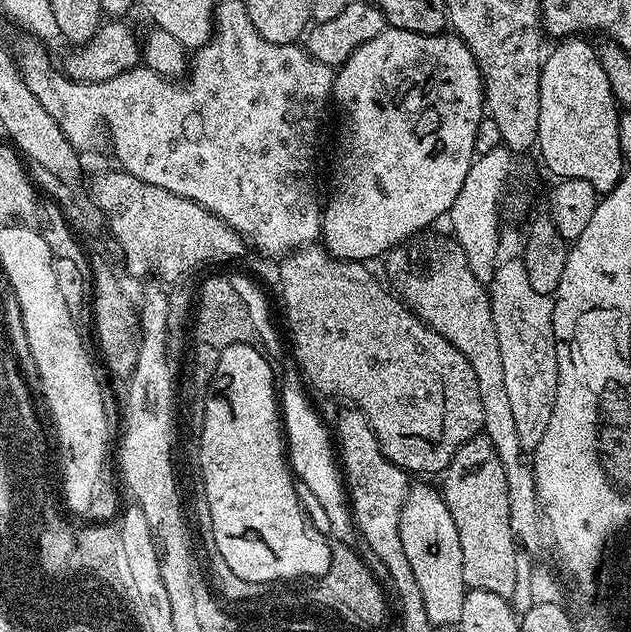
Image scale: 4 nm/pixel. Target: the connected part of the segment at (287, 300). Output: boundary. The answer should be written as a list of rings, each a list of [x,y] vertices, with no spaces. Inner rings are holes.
[[[315,243],[286,254],[277,262],[277,265],[278,281],[282,284],[282,305],[286,308],[286,321],[290,324],[290,337],[294,340],[294,353],[298,356],[296,365],[308,382],[309,388],[319,389],[326,397],[339,397],[340,400],[346,401],[342,403],[360,410],[368,419],[380,443],[382,454],[392,463],[405,469],[407,474],[435,473],[435,475],[441,475],[445,473],[448,463],[452,463],[458,448],[468,443],[468,439],[477,437],[483,432],[484,411],[480,407],[480,383],[476,379],[476,371],[466,363],[464,355],[459,353],[456,347],[452,347],[452,343],[448,343],[444,335],[440,335],[434,329],[428,329],[426,324],[419,317],[414,316],[393,292],[390,294],[370,274],[369,264],[360,261],[342,261],[339,257],[333,257],[331,253],[326,252],[321,244]]]

